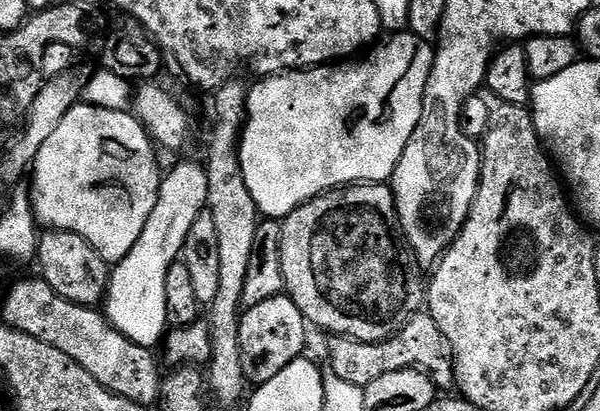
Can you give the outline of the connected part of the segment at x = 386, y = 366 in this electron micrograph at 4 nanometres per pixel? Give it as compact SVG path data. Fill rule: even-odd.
M429 311L414 313L401 332L397 332L389 340L373 344L347 336L334 336L331 341L329 371L334 372L336 378L343 382L352 382L352 386L357 388L364 390L369 384L376 382L376 378L405 368L418 368L421 372L427 372L434 379L435 389L455 387L452 346L448 346L448 338L444 338L440 326L436 326L436 318L432 318Z

